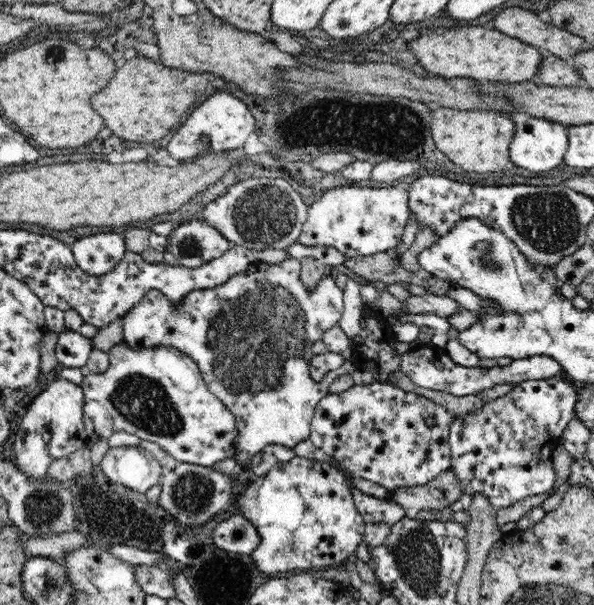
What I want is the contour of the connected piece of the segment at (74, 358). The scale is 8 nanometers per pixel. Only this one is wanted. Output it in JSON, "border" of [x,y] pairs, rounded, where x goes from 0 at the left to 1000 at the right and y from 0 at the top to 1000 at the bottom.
{"border":[[[108,544],[106,549],[98,550],[94,590],[108,607],[136,608],[146,602],[152,582],[158,575],[153,559]]]}

